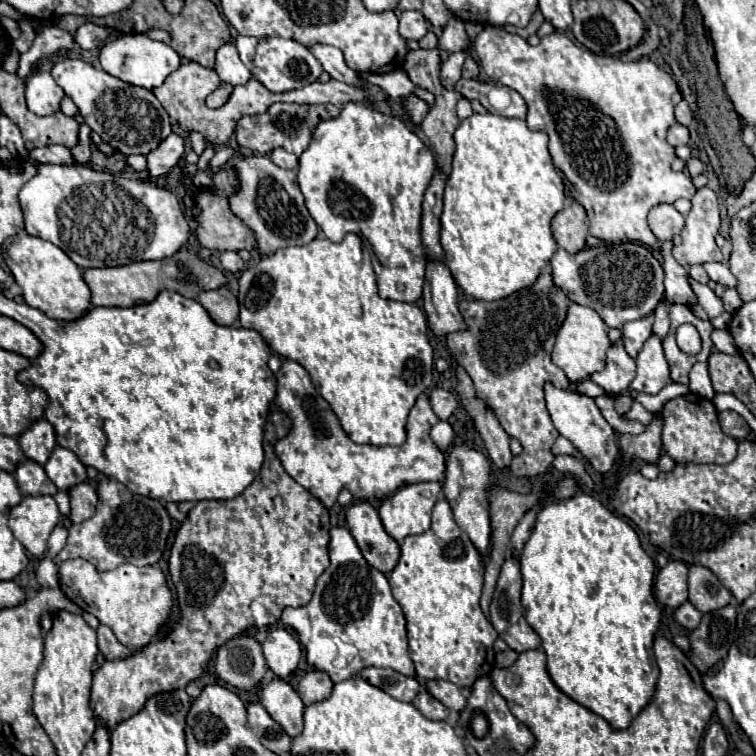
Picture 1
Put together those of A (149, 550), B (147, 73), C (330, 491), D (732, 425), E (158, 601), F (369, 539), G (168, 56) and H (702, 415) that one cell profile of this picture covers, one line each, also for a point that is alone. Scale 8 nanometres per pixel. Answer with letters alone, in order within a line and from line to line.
A
B G
C
D
E
F
H

